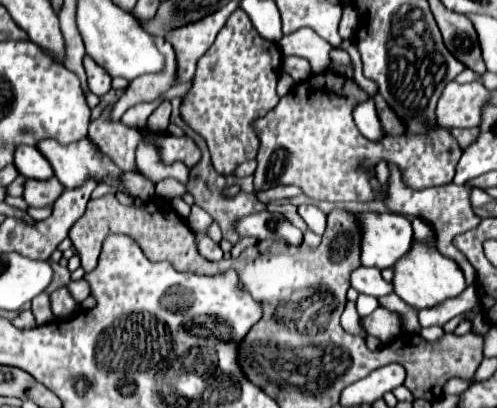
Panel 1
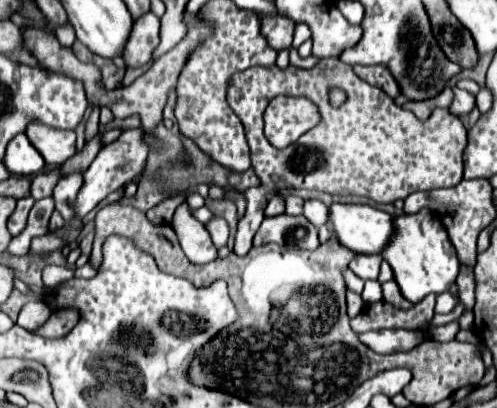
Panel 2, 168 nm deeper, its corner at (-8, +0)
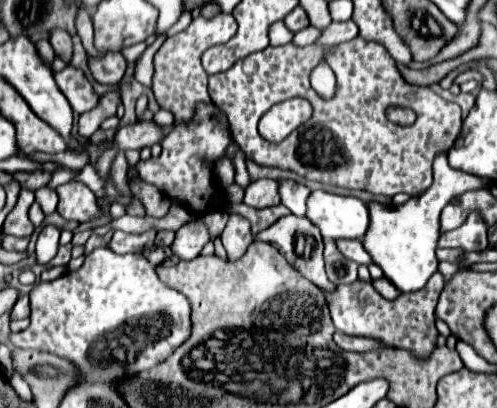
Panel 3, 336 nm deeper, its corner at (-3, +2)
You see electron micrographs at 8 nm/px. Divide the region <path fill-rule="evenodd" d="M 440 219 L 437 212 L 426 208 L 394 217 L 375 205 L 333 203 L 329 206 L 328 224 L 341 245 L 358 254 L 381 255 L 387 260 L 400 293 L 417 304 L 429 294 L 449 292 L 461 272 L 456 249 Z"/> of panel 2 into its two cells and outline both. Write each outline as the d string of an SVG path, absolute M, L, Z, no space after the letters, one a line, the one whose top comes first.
M333 203L329 206L328 224L341 245L367 256L383 254L396 235L395 217L375 205Z
M426 208L395 217L395 238L392 238L381 254L381 258L388 261L394 272L393 281L399 286L400 293L413 304L423 301L429 294L449 292L456 285L461 272L456 249L440 219L437 212Z

